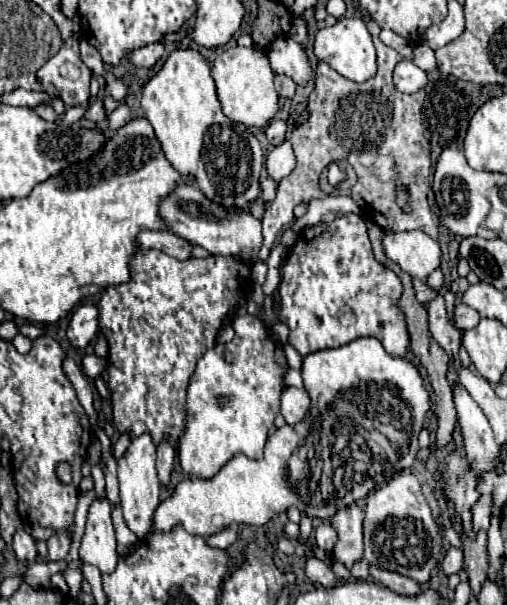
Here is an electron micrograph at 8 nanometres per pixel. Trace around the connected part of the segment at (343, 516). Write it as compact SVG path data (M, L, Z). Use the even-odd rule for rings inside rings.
M350 504L344 510L338 510L328 522L334 526L338 540L334 544L334 560L342 562L346 568L352 568L362 560L362 518L364 510L358 504Z

